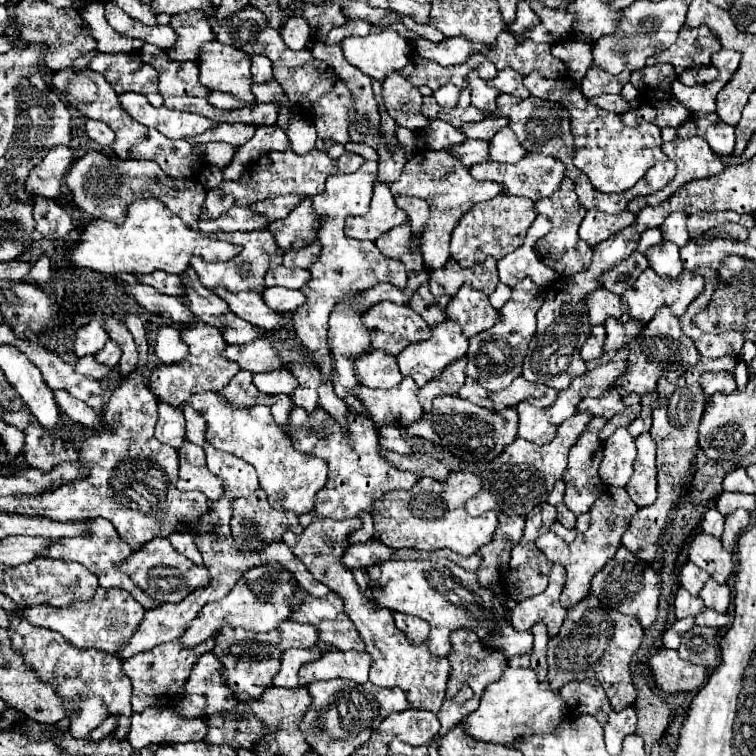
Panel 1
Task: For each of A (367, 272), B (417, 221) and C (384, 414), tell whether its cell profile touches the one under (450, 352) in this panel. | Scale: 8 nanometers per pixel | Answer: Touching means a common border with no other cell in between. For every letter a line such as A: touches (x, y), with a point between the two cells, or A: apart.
A: apart
B: apart
C: touches (413, 381)

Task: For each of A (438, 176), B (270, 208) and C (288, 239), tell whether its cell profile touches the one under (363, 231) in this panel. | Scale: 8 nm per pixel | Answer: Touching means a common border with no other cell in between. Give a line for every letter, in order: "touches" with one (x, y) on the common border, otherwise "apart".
A: touches (391, 192)
B: apart
C: apart

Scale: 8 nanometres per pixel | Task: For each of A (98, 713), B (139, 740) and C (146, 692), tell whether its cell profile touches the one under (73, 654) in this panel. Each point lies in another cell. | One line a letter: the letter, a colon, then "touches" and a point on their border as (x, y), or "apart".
A: touches (100, 698)
B: touches (130, 725)
C: touches (131, 685)

